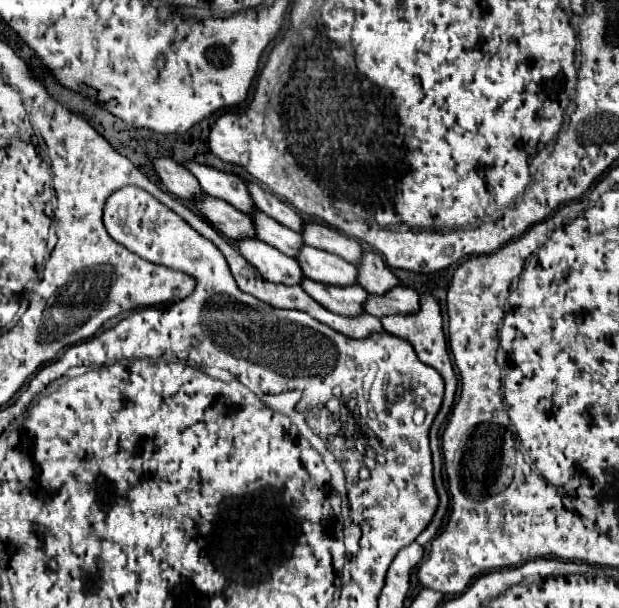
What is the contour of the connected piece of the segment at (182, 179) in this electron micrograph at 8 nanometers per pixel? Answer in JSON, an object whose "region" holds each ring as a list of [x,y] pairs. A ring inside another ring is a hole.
{"region":[[[155,158],[153,166],[155,166],[155,172],[157,172],[159,180],[163,182],[163,186],[167,188],[169,194],[173,194],[177,198],[193,200],[193,196],[197,196],[201,192],[195,176],[187,168],[179,166],[175,160]]]}

